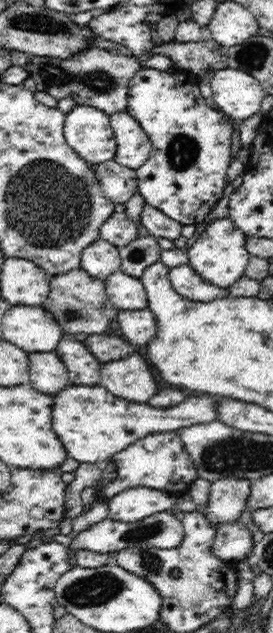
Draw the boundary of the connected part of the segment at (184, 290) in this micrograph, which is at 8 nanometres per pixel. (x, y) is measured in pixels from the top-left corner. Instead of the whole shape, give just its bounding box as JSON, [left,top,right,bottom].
[169,261,227,302]

